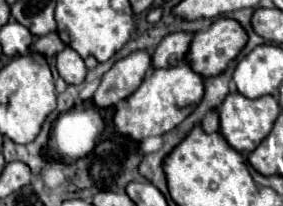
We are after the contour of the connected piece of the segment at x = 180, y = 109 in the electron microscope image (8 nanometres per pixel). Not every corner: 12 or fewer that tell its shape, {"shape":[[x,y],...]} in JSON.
{"shape":[[189,65],[153,69],[113,115],[143,141],[175,129],[201,101]]}

